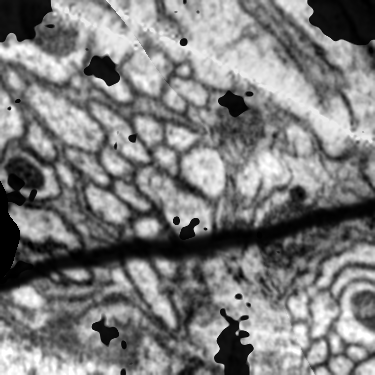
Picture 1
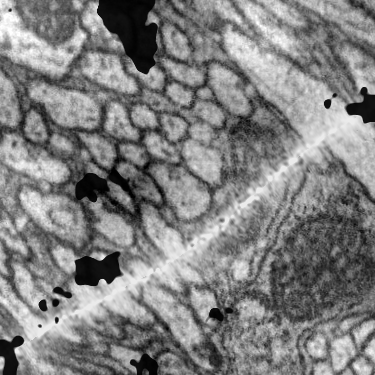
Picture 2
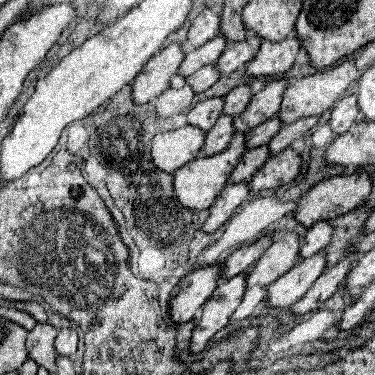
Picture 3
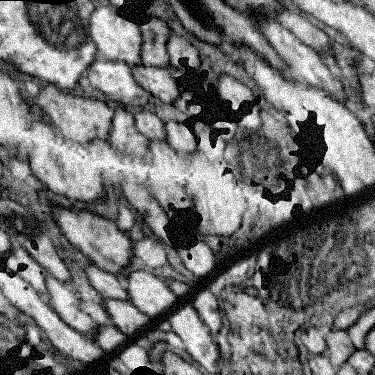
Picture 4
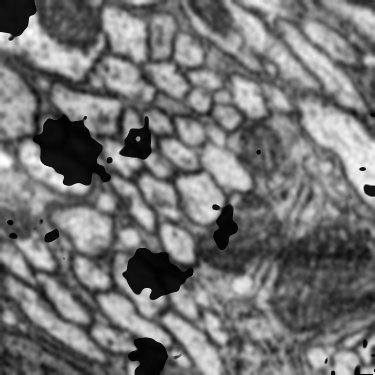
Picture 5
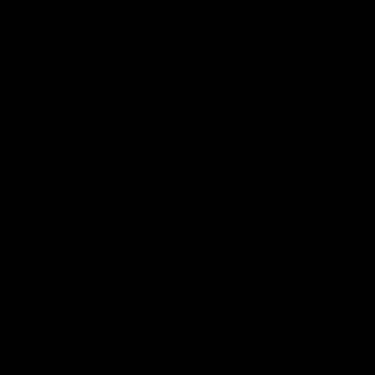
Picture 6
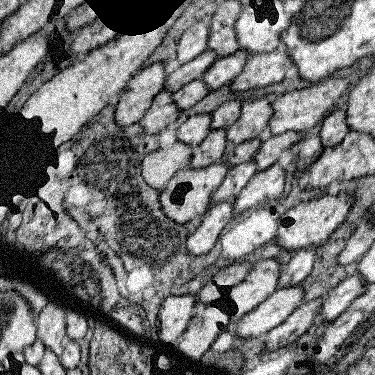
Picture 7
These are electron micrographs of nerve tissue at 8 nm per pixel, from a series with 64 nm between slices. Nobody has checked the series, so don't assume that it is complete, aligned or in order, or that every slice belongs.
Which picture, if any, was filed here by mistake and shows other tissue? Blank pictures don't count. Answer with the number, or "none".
none

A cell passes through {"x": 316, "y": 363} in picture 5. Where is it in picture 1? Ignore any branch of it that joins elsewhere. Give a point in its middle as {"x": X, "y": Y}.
{"x": 299, "y": 306}

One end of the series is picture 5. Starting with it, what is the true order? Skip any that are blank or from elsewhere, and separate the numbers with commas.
5, 4, 2, 7, 3, 1

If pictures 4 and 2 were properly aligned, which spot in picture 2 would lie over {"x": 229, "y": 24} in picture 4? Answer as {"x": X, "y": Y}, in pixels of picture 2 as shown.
{"x": 226, "y": 19}

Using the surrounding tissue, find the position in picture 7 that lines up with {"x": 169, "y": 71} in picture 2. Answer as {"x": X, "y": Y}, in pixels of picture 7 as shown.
{"x": 194, "y": 76}

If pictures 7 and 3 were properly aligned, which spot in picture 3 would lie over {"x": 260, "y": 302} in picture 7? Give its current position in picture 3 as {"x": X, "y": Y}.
{"x": 271, "y": 282}

